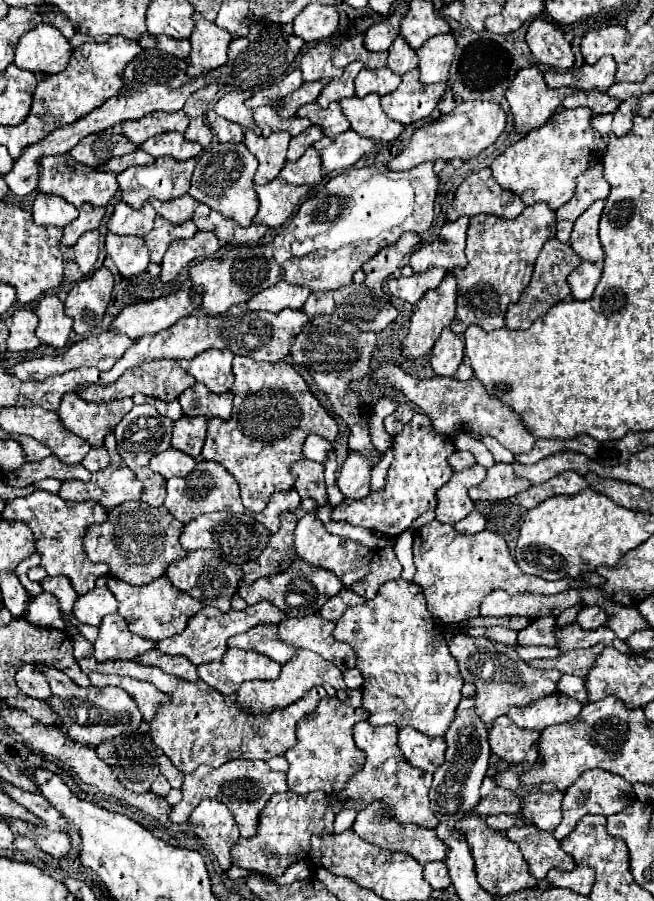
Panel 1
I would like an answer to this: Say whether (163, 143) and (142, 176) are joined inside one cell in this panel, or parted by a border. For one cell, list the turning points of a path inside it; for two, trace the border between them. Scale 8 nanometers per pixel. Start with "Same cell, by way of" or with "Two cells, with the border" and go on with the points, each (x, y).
Two cells, with the border (155, 159), (161, 158), (162, 156), (171, 156), (172, 158), (175, 158), (179, 161), (186, 161), (190, 160), (190, 158), (196, 158)

